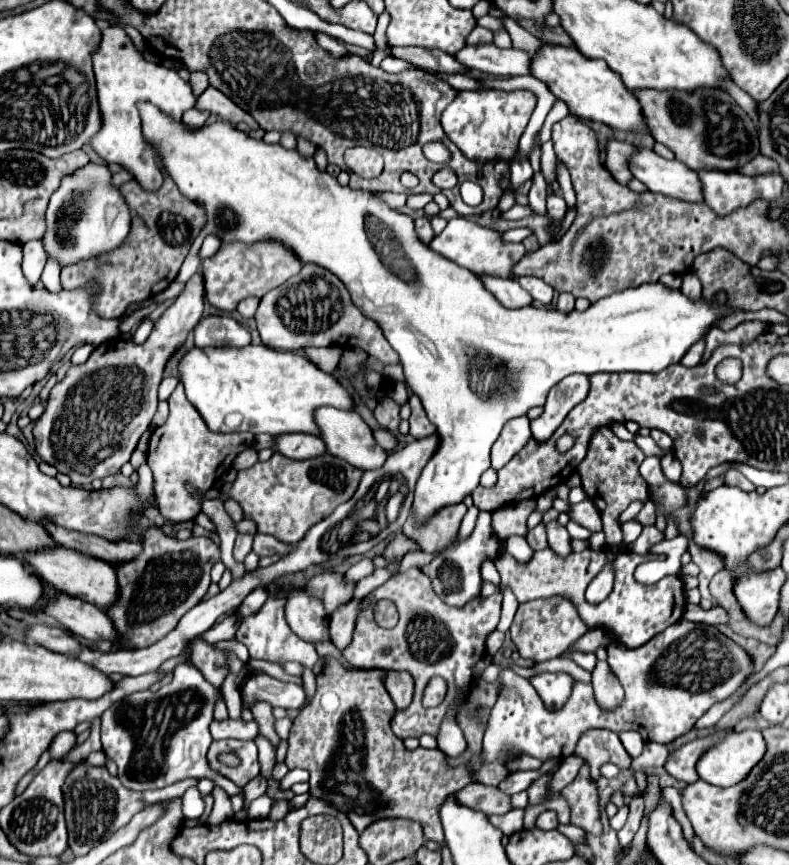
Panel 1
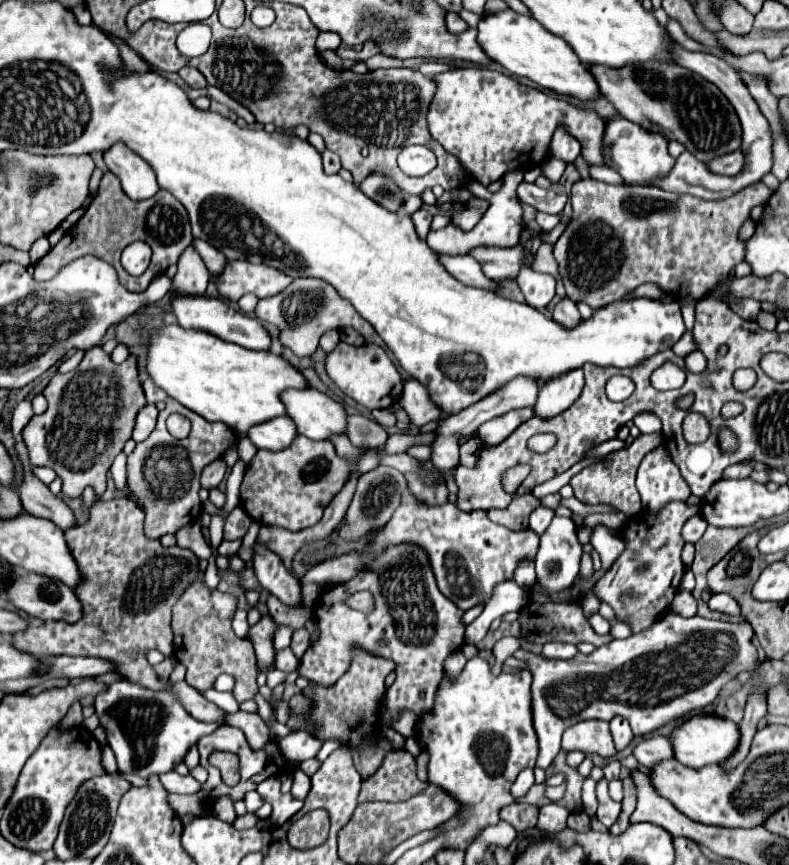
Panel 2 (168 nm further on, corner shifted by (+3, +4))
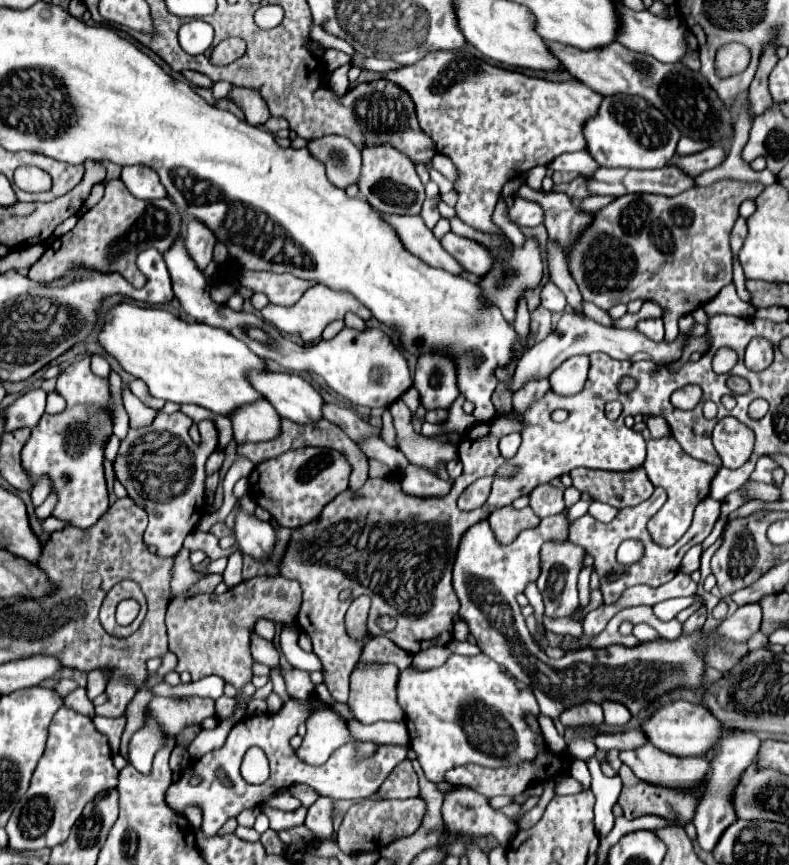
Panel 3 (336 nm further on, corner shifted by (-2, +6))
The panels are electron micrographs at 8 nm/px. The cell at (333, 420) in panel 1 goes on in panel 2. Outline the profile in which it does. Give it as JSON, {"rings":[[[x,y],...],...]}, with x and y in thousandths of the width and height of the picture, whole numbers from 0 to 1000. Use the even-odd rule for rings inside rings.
{"rings":[[[368,449],[368,451],[360,451],[355,455],[357,460],[357,467],[362,469],[362,479],[373,486],[375,490],[375,497],[393,506],[393,509],[416,509],[421,502],[436,502],[439,499],[439,476],[436,472],[423,465],[418,458],[413,458],[411,453],[401,451],[401,449]]]}

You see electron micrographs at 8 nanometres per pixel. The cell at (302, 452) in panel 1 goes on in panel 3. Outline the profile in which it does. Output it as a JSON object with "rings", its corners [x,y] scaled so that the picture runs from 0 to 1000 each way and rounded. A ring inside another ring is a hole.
{"rings":[[[328,462],[328,467],[303,472],[303,476],[293,481],[293,488],[300,513],[346,509],[356,499],[356,481],[338,462]]]}

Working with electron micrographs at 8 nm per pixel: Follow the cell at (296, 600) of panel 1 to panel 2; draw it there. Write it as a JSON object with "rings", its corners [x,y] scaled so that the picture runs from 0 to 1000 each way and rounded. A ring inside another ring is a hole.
{"rings":[[[322,627],[319,638],[322,638],[319,643],[322,664],[332,680],[352,689],[365,701],[380,701],[383,696],[380,673],[365,664],[357,645],[352,645],[352,640],[345,640],[342,634],[332,631],[330,627]]]}

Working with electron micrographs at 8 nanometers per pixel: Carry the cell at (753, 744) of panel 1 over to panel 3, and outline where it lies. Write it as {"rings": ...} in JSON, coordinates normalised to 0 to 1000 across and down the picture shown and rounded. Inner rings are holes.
{"rings":[[[853,812],[845,816],[838,816],[828,823],[828,828],[817,835],[815,846],[820,849],[823,858],[830,860],[835,867],[848,869],[853,874],[894,874],[914,853],[914,835],[891,816],[876,814],[876,812]]]}

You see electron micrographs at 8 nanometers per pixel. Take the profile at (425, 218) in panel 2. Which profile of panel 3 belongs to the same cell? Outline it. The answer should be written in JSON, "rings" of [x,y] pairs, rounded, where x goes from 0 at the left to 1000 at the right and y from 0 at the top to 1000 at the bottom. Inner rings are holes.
{"rings":[[[539,231],[536,240],[534,240],[534,252],[539,257],[541,264],[549,264],[554,257],[556,257],[556,245],[554,245],[554,238],[551,238],[551,231]]]}

